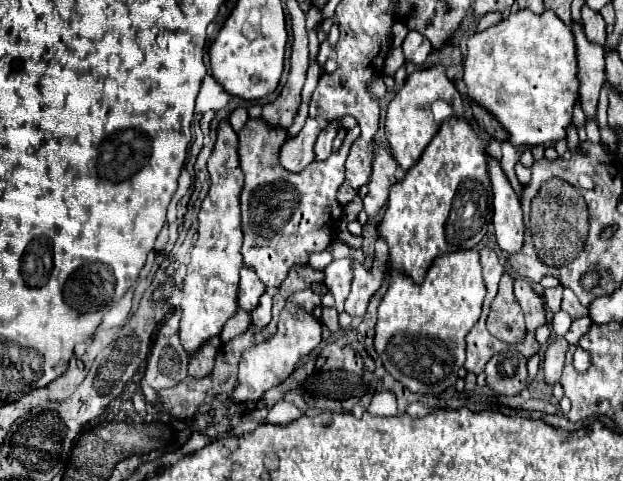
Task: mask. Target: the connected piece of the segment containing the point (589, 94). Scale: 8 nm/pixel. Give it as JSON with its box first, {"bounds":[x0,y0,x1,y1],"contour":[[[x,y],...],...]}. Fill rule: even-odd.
{"bounds":[571,22,605,118],"contour":[[[571,22],[571,30],[577,44],[577,64],[579,64],[579,98],[585,116],[595,118],[595,108],[599,100],[599,90],[605,82],[605,60],[603,48],[587,40],[581,22]]]}

